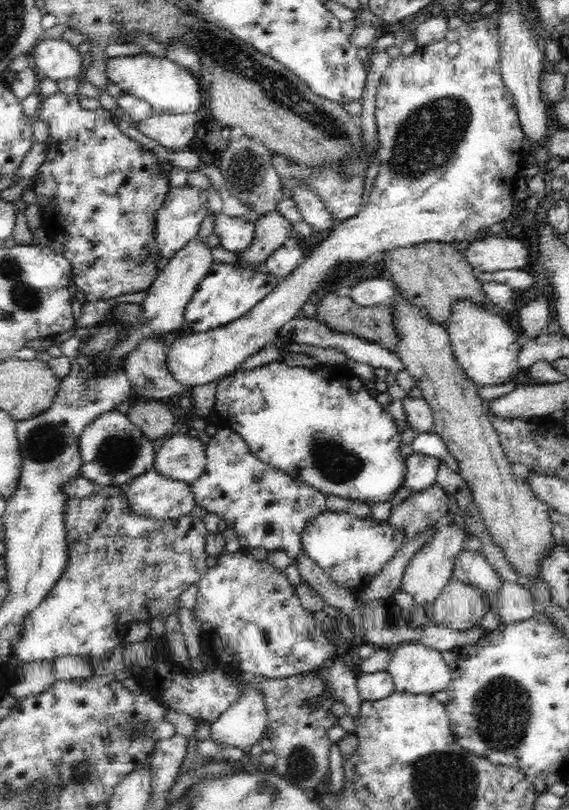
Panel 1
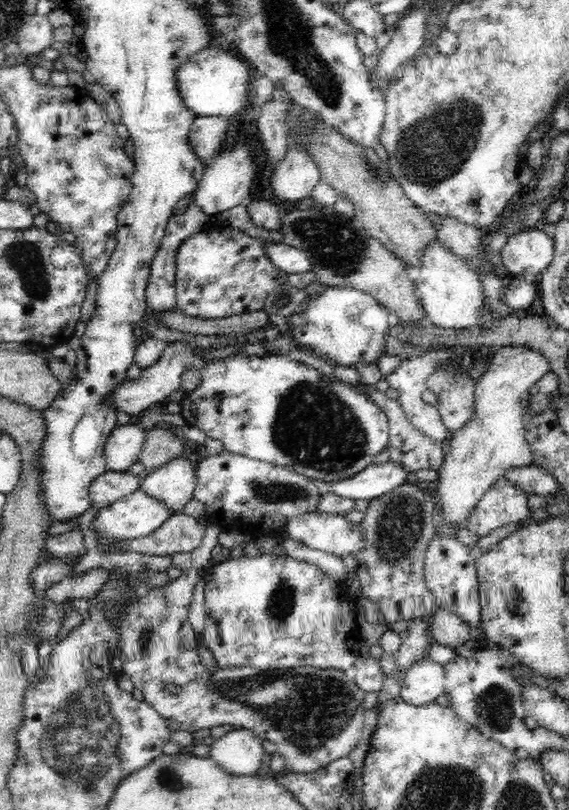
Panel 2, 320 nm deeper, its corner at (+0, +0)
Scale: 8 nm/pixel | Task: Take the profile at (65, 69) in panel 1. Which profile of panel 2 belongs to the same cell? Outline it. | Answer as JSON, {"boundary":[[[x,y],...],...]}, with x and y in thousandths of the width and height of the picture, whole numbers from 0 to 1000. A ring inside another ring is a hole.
{"boundary":[[[60,16],[35,32],[28,49],[39,67],[63,68],[90,59],[95,53],[95,35],[83,20]]]}

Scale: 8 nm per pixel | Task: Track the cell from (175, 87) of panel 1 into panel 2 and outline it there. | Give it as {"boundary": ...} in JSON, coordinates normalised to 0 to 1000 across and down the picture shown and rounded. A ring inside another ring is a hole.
{"boundary":[[[364,58],[320,77],[308,96],[308,107],[323,135],[344,143],[392,143],[404,146],[438,136],[434,117],[445,114],[439,95],[439,81],[413,72],[411,67],[387,59]]]}

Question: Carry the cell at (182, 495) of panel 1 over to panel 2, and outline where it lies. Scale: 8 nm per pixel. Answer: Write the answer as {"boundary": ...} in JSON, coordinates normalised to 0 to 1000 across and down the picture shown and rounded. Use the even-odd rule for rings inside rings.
{"boundary":[[[246,601],[232,610],[206,617],[200,622],[186,627],[176,627],[172,635],[165,637],[158,652],[165,654],[169,663],[176,665],[216,665],[234,667],[236,664],[253,664],[267,657],[274,657],[281,649],[290,648],[308,636],[304,627],[292,626],[292,622],[267,611],[260,611]]]}

